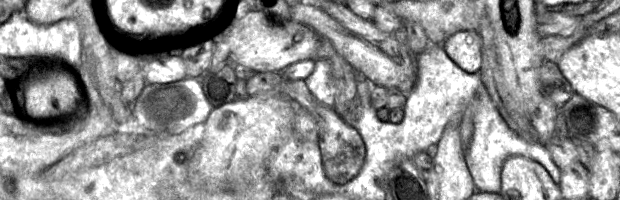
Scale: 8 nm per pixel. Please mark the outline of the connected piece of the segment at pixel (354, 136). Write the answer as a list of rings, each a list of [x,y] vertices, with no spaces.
[[[285,80],[285,97],[293,100],[296,106],[301,106],[315,118],[319,128],[319,148],[325,175],[336,184],[346,184],[361,171],[366,157],[366,146],[360,133],[347,125],[333,107],[327,107],[318,102],[309,91],[304,80]]]

